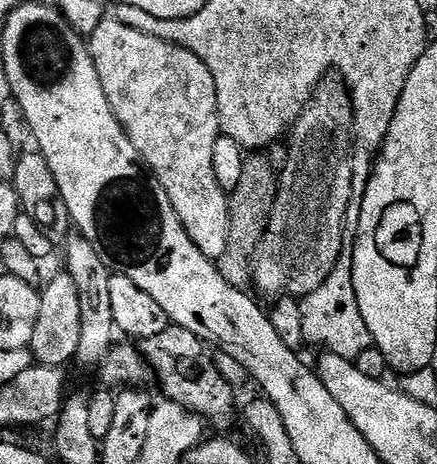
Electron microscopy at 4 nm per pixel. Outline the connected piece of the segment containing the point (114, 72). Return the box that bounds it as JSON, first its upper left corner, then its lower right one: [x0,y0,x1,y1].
[89,18,233,261]

